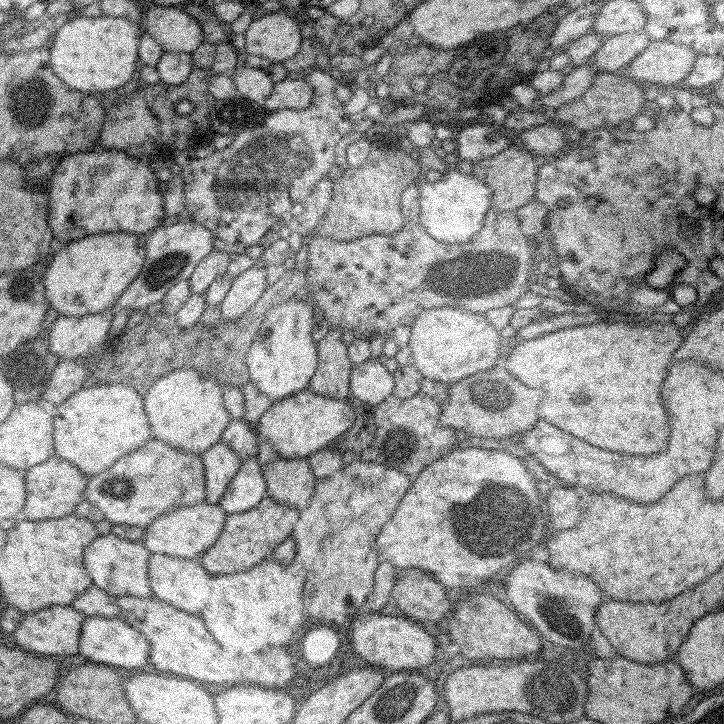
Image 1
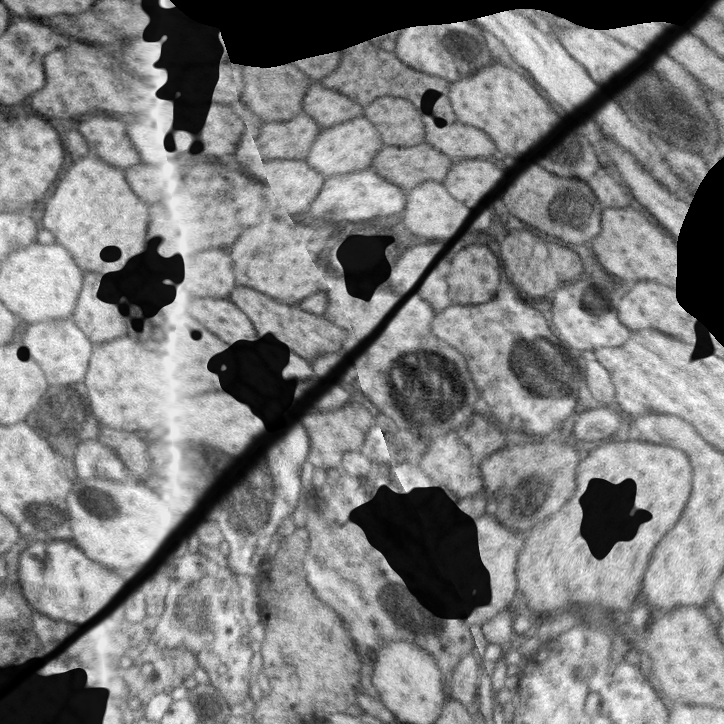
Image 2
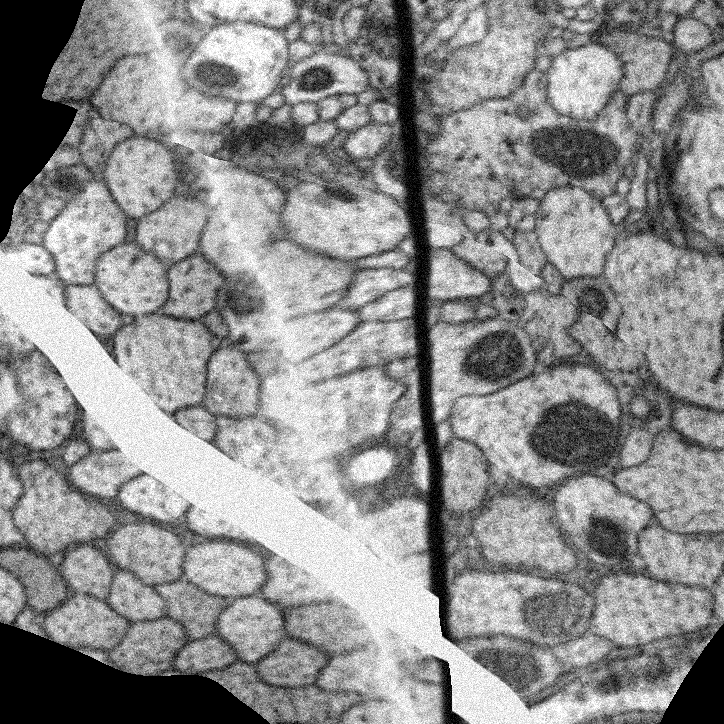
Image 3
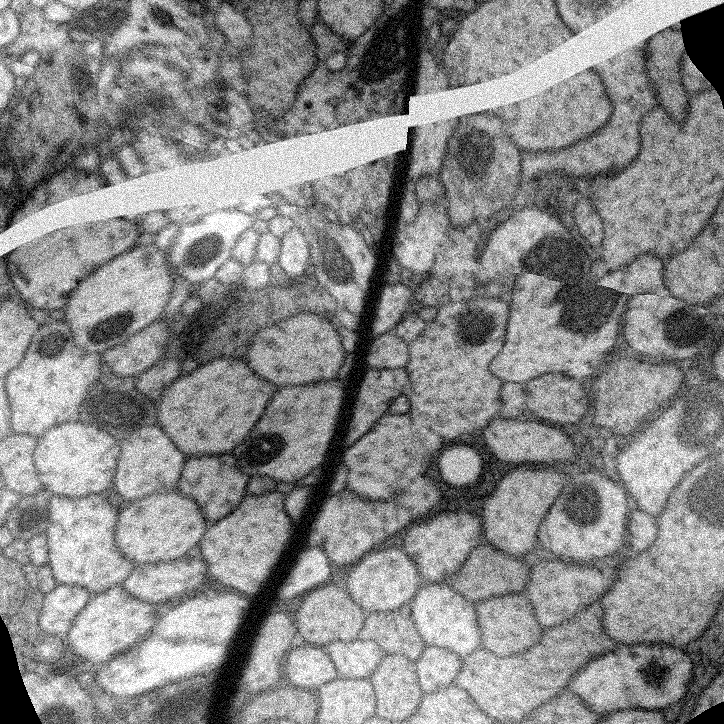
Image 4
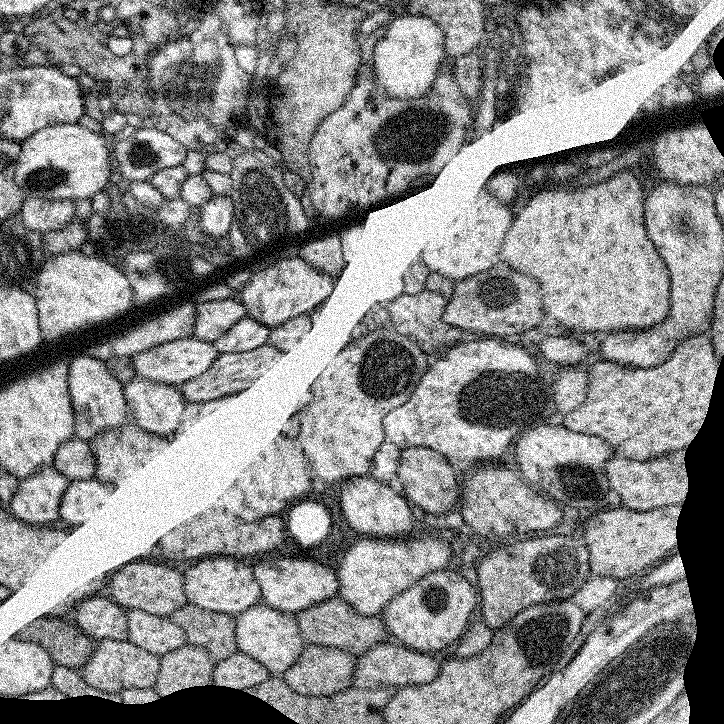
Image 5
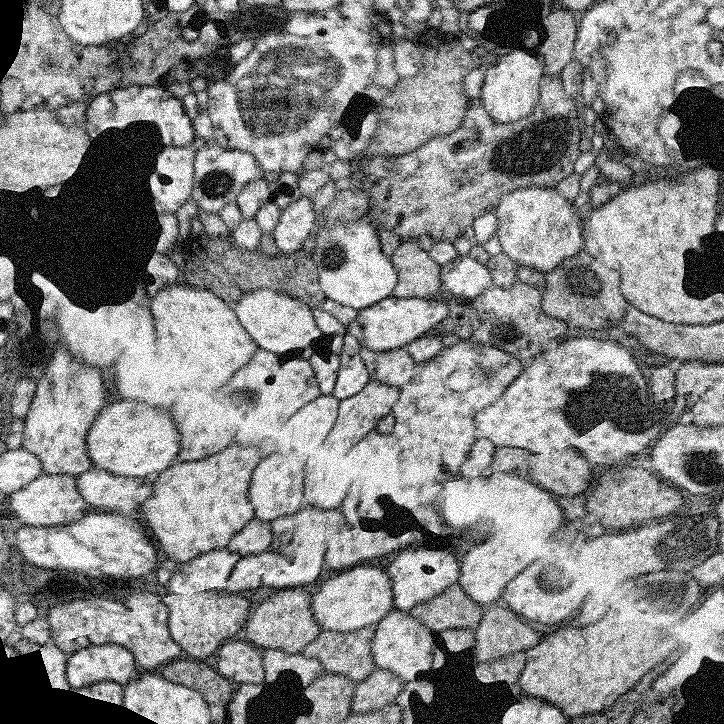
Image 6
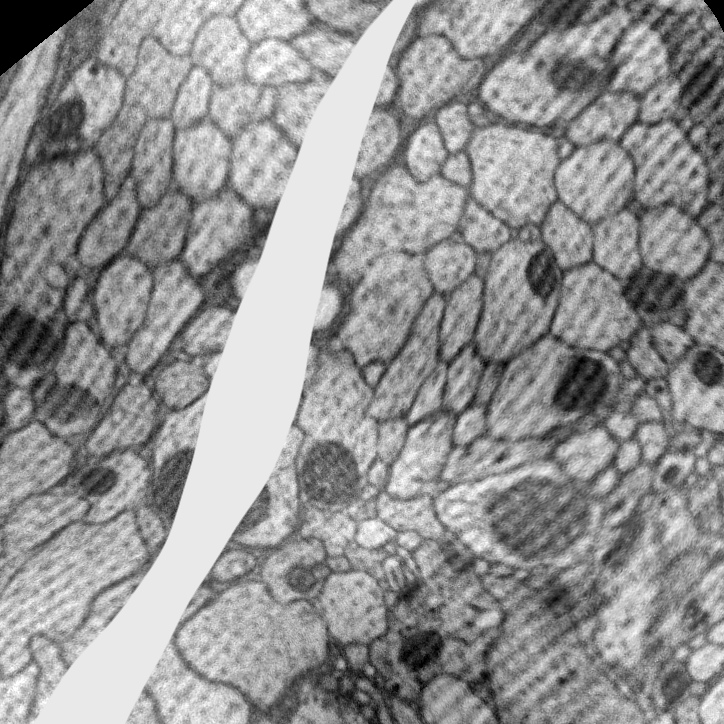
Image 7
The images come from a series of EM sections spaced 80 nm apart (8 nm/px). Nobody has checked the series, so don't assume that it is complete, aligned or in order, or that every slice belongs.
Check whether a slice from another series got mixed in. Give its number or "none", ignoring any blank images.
none

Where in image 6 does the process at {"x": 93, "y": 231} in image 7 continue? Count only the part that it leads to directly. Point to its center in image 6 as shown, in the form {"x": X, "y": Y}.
{"x": 499, "y": 631}

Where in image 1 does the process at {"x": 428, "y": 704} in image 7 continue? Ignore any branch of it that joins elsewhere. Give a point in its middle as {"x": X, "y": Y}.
{"x": 452, "y": 209}

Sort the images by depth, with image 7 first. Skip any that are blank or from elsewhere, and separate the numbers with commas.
7, 2, 5, 3, 4, 6, 1

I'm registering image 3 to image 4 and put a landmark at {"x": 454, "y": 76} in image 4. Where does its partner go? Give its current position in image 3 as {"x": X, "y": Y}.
{"x": 609, "y": 266}

